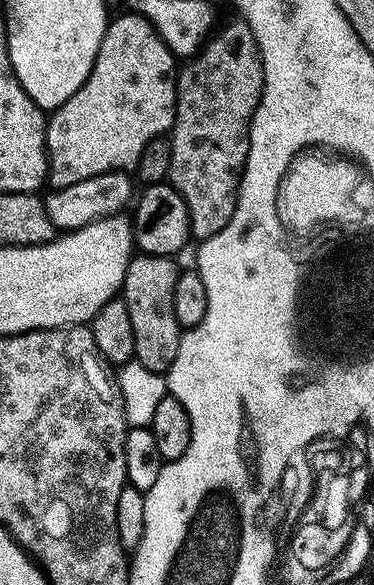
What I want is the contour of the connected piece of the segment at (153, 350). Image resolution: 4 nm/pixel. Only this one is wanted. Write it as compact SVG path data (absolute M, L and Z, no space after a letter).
M134 255L125 271L125 281L121 284L120 295L123 297L127 311L131 313L131 330L135 330L136 363L147 366L152 372L168 373L175 362L175 354L179 354L182 326L175 318L175 282L179 275L178 261L172 256Z

